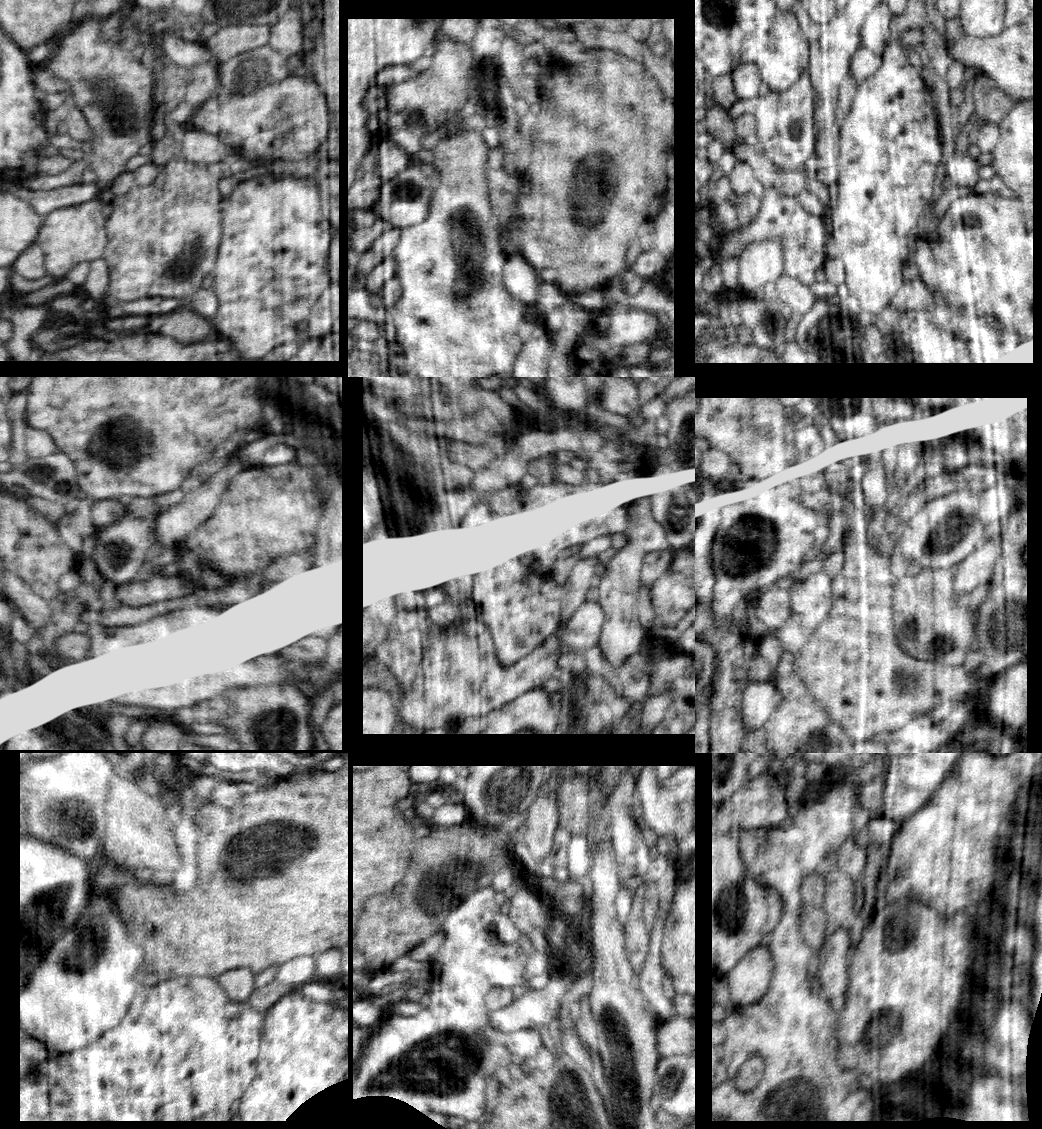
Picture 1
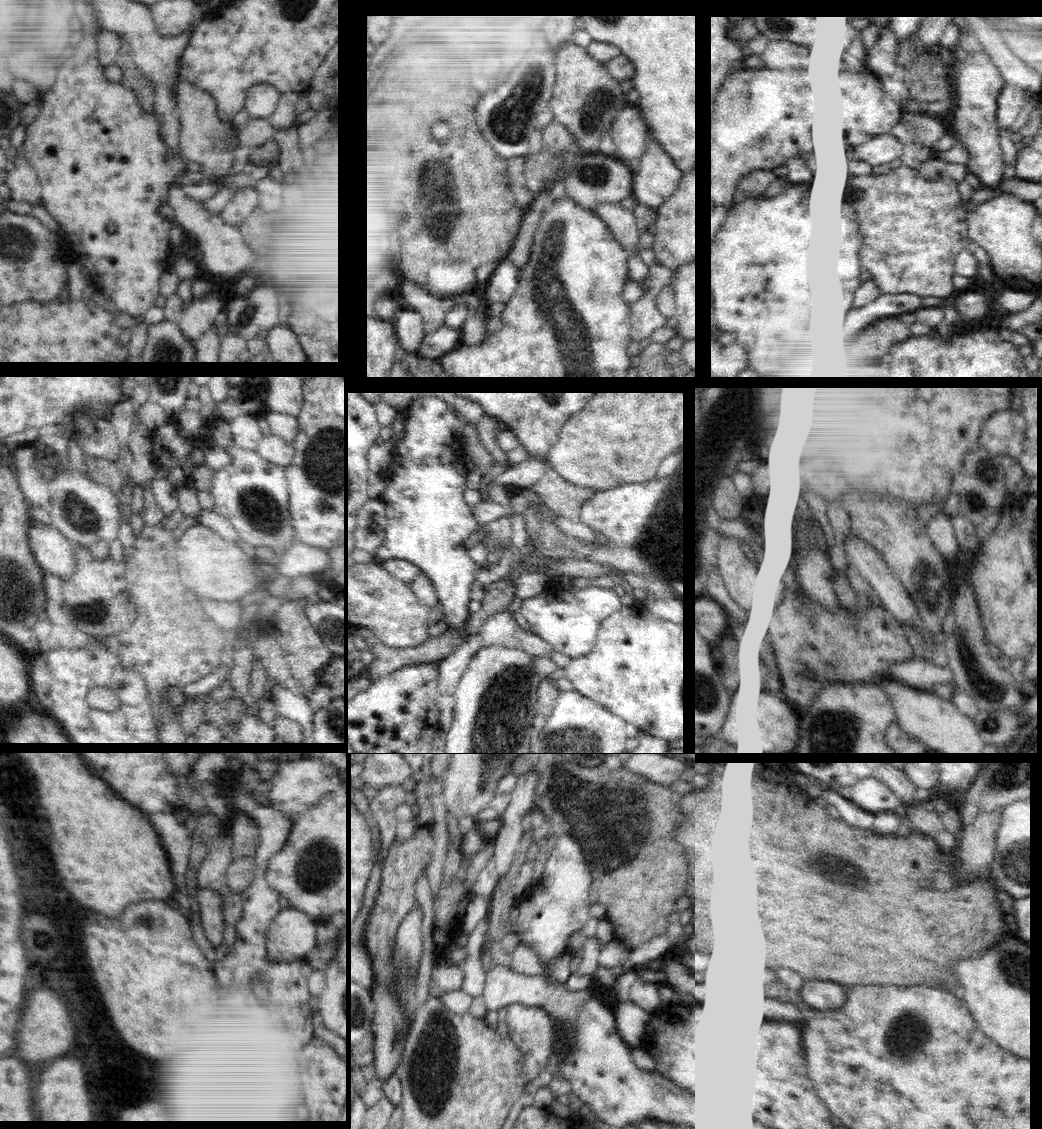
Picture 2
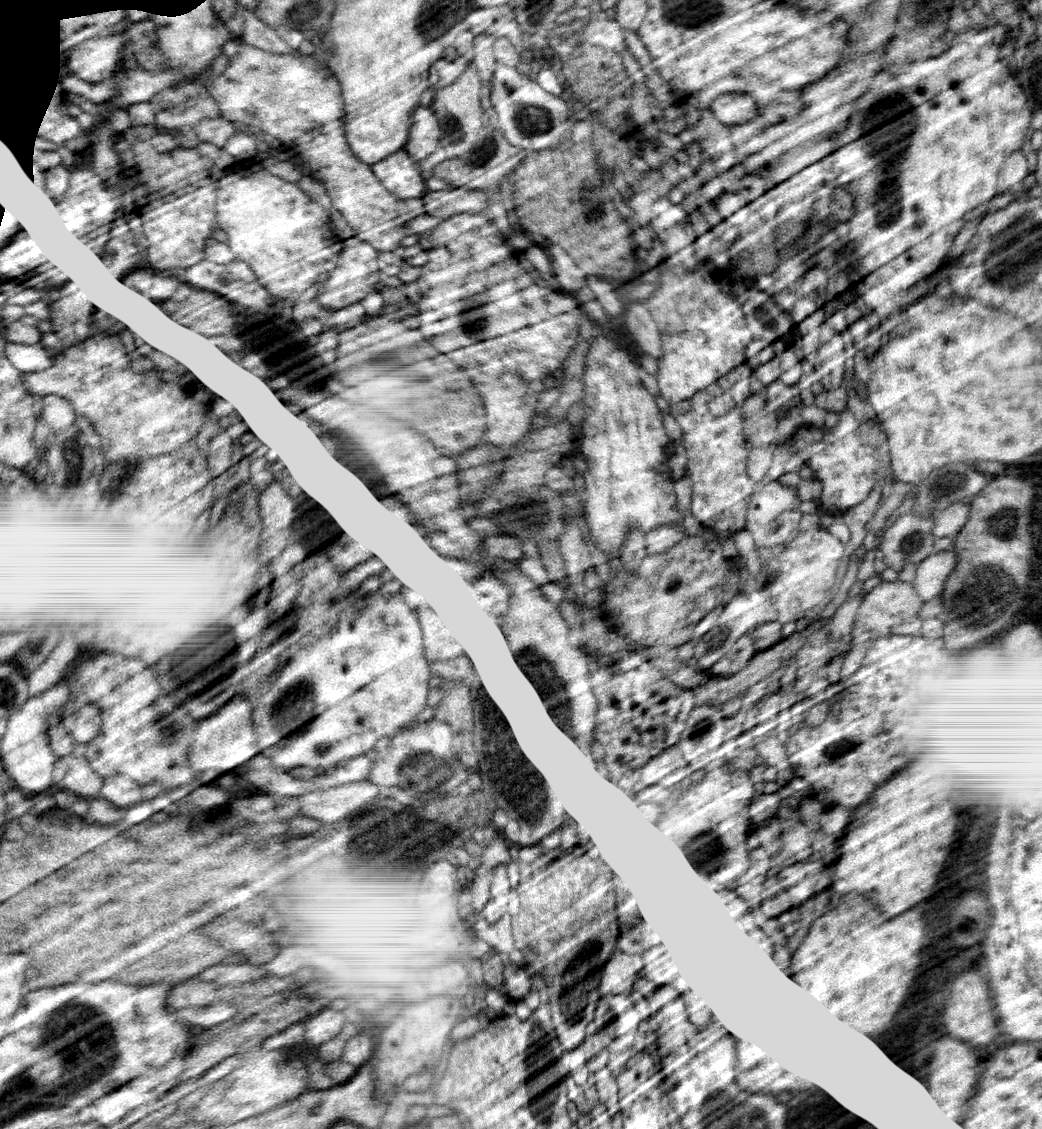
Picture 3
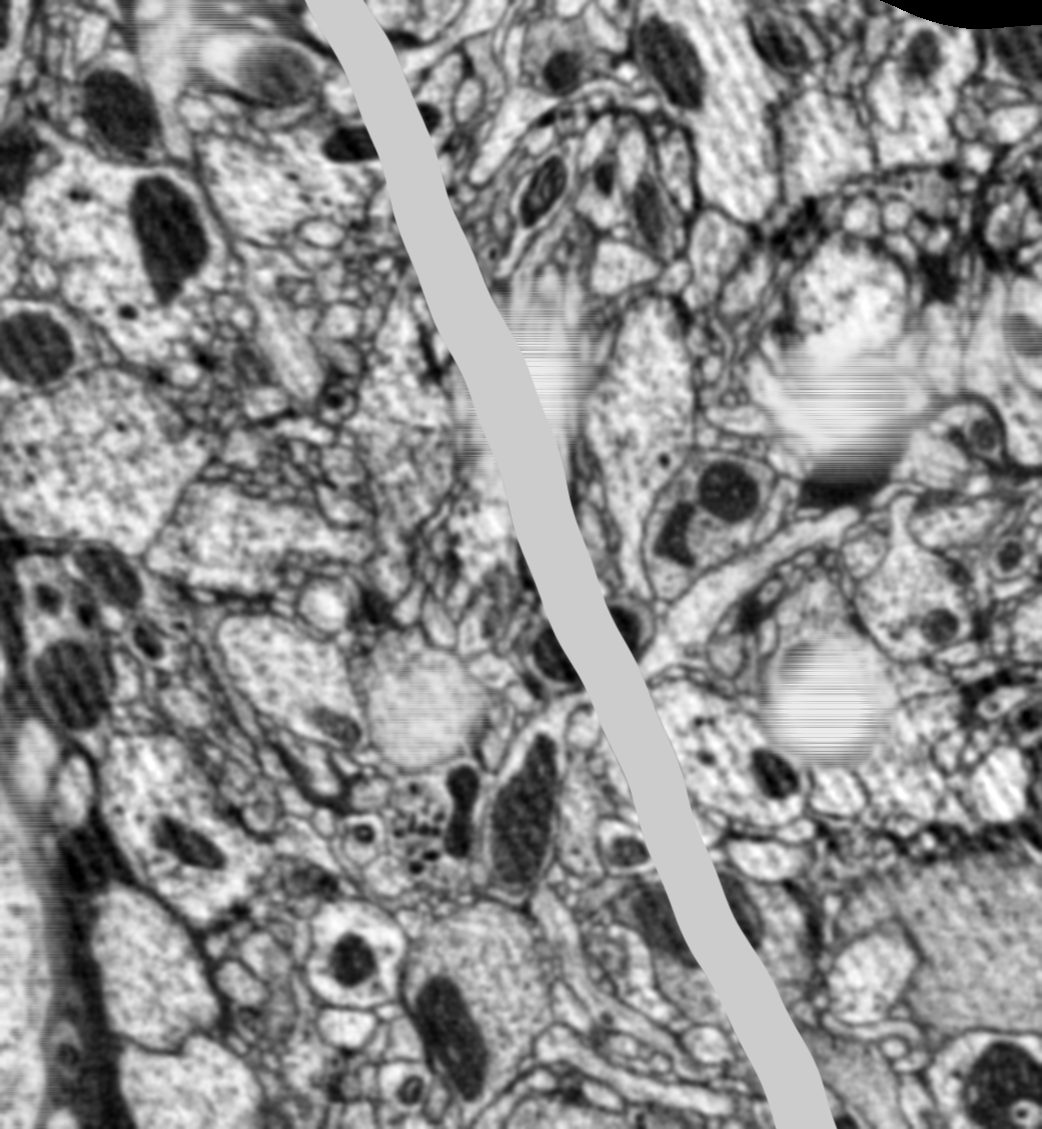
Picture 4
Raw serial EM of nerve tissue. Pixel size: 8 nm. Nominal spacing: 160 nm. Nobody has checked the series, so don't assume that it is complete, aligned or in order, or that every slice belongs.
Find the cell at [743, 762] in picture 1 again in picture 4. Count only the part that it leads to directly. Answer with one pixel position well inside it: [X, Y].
[366, 837]

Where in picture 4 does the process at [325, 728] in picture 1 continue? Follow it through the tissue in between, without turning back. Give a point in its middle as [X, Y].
[838, 792]

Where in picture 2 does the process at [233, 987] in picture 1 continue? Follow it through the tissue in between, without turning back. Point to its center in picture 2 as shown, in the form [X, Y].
[822, 996]

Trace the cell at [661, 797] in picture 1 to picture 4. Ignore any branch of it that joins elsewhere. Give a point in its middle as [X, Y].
[385, 876]

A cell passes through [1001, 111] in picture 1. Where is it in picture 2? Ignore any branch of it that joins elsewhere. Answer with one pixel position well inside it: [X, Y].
[0, 111]

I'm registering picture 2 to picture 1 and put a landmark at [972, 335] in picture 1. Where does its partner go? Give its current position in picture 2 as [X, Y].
[26, 356]

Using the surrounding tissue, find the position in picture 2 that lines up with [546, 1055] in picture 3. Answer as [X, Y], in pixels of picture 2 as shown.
[431, 1048]

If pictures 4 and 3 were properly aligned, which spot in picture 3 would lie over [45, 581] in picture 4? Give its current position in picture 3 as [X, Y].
[992, 500]

